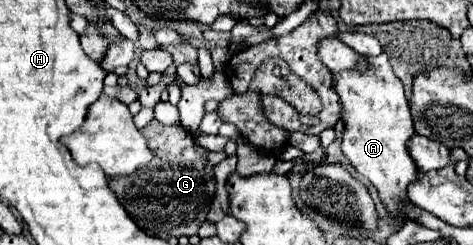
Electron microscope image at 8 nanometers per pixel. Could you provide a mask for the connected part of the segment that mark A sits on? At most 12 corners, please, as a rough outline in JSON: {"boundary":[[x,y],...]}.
{"boundary":[[387,54],[333,74],[341,150],[403,214],[417,176],[403,84]]}

